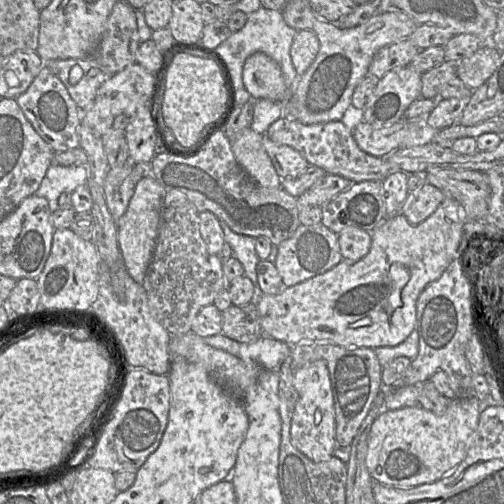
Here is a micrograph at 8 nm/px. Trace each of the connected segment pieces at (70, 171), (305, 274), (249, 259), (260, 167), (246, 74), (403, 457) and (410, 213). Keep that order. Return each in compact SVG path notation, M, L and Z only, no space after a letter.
M51 165L34 195L45 198L51 212L59 210L59 195L72 193L76 188L86 185L87 176L84 166Z
M322 223L312 226L300 225L289 238L282 241L277 247L278 252L274 264L285 287L296 285L322 274L343 260L338 235Z
M220 220L220 225L224 233L225 242L232 248L233 257L240 261L244 268L245 276L252 281L256 291L259 291L256 266L260 259L255 250L255 238L237 234L222 220Z
M249 127L229 138L237 162L251 178L265 188L282 187L282 179L263 147L261 134Z
M262 52L246 59L242 79L254 100L266 98L283 104L291 98L291 89L286 85L280 66Z
M456 397L449 400L442 414L435 414L418 405L386 410L377 416L368 435L365 460L374 482L402 489L429 484L464 460L482 411L477 398Z
M426 183L407 196L402 214L412 225L418 225L433 214L448 196L439 188Z

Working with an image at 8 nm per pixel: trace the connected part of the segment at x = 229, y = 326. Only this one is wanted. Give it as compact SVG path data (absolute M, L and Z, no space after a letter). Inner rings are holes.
M255 303L231 305L222 314L222 334L239 343L251 343L264 336Z

